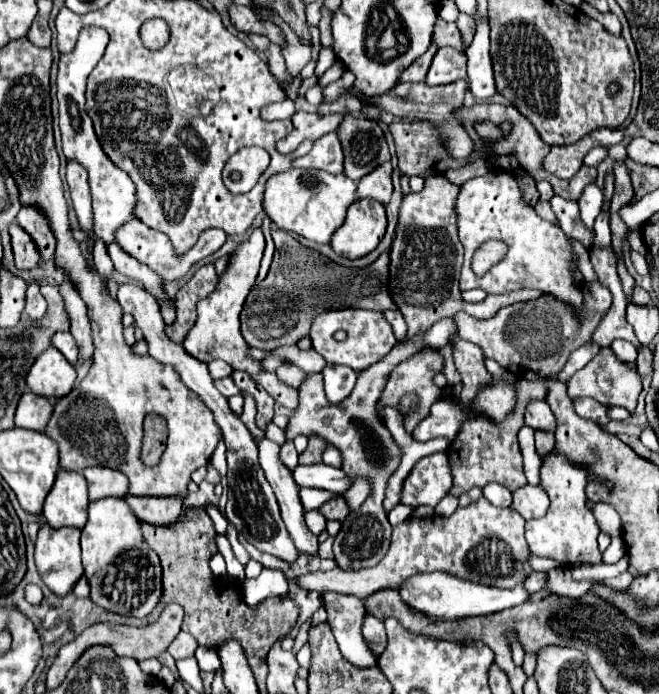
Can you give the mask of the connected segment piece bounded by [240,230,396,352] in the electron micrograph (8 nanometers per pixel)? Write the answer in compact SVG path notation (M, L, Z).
M272 230L272 238L276 244L276 252L274 252L270 272L260 284L256 284L250 290L246 304L244 304L244 310L240 314L242 336L250 348L270 352L280 346L294 346L300 338L308 336L310 324L316 318L316 314L326 312L326 310L342 310L342 308L366 308L366 310L378 310L378 312L396 310L396 304L392 302L392 296L388 294L388 254L390 254L390 248L384 254L380 254L380 258L374 264L370 264L366 268L344 268L344 266L332 262L330 258L322 256L320 252L302 246L300 242L296 242L296 238L292 238L284 230Z

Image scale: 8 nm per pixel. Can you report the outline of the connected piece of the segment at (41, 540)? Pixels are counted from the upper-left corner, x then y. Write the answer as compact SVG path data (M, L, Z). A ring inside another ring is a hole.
M44 524L38 532L36 540L36 566L38 572L44 580L44 584L56 594L56 596L66 596L78 578L84 574L82 562L80 562L80 530L78 528L52 528Z

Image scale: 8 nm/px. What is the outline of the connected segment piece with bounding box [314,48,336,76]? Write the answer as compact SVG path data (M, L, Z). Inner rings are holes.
M322 48L322 52L320 52L320 60L318 60L318 66L316 66L316 76L322 76L332 64L336 62L336 56L334 56L334 52L332 52L332 48Z

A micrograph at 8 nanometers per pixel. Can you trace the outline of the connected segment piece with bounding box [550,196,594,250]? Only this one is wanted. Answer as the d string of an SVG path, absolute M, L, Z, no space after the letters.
M554 196L550 200L550 206L552 206L552 212L556 214L560 228L566 232L566 236L582 242L582 246L590 250L594 240L594 230L588 230L588 226L584 226L584 222L580 220L578 204L574 200L564 200L560 196Z

